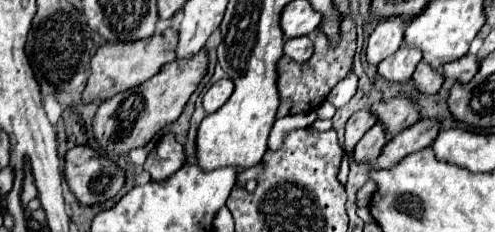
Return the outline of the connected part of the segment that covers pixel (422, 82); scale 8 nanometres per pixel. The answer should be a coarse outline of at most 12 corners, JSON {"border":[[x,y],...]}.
{"border":[[421,61],[413,73],[419,93],[435,95],[443,77]]}

